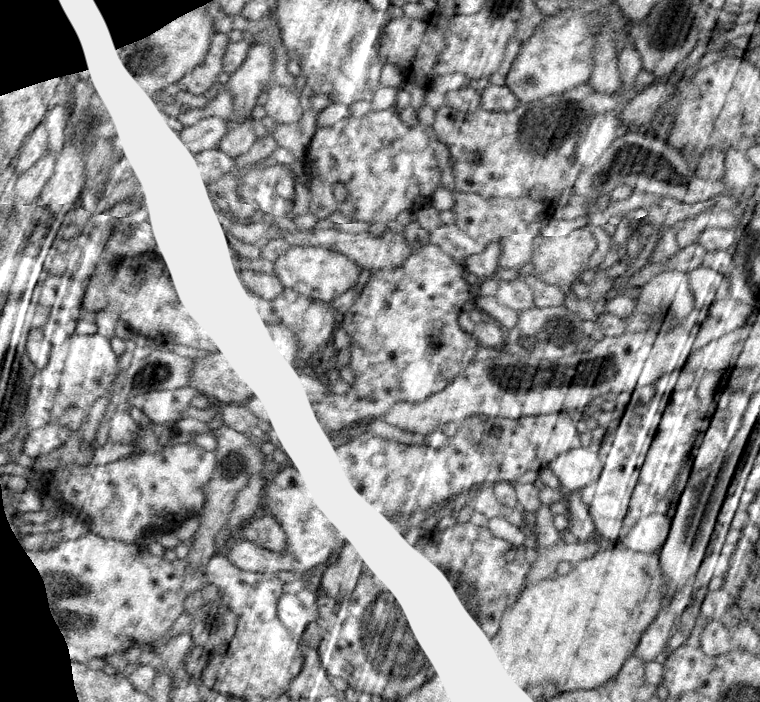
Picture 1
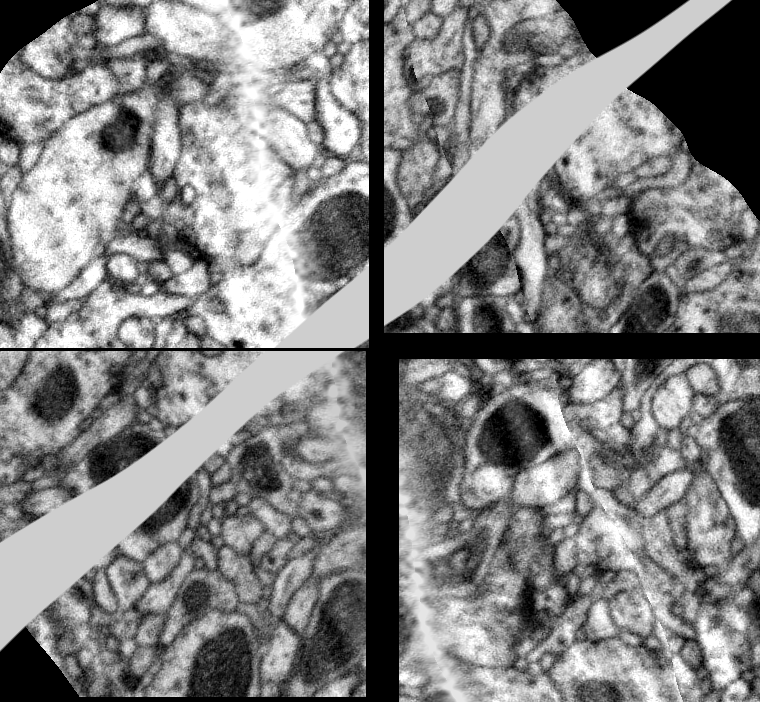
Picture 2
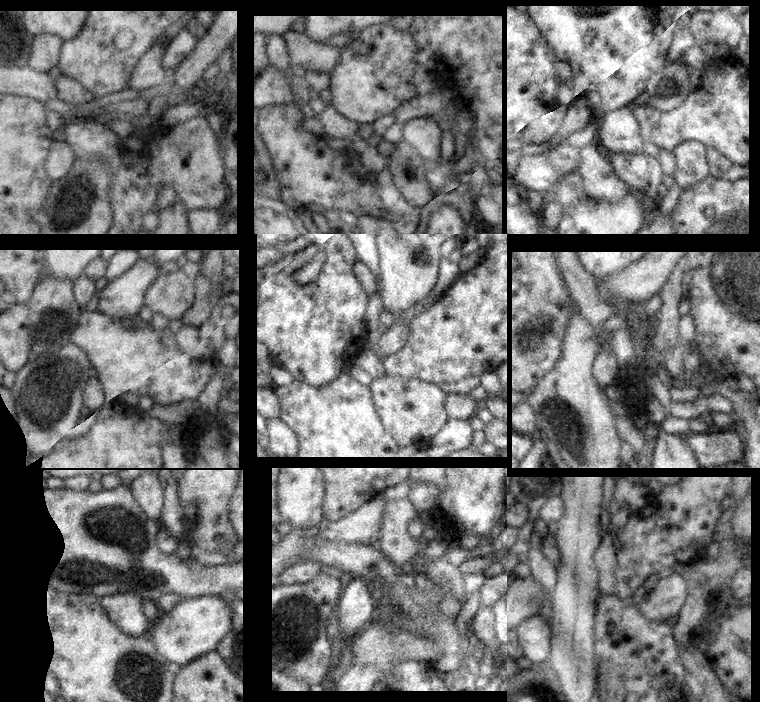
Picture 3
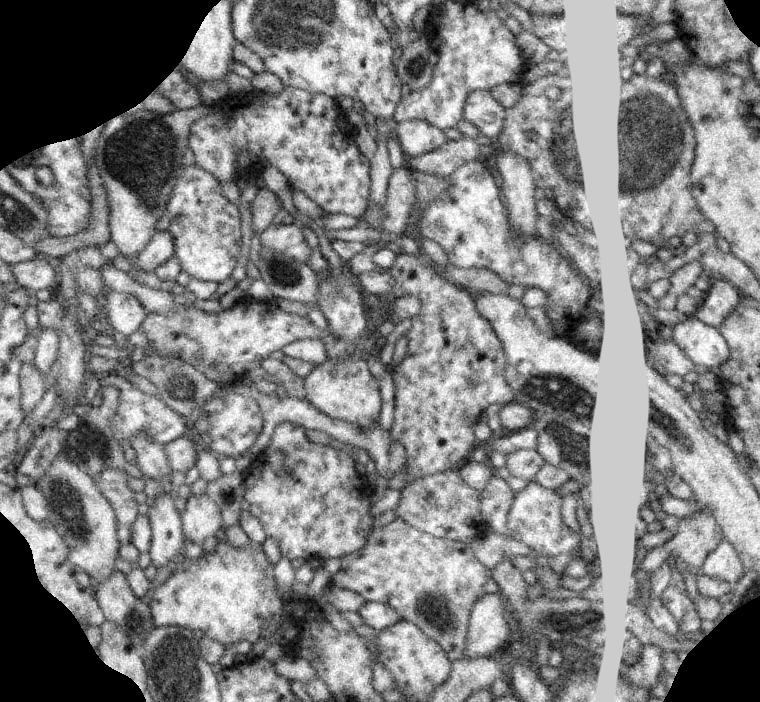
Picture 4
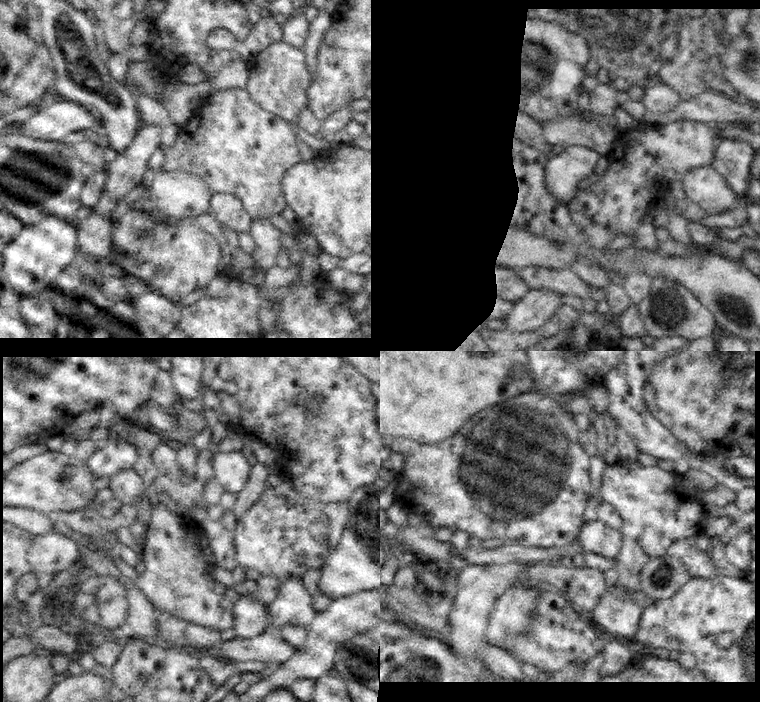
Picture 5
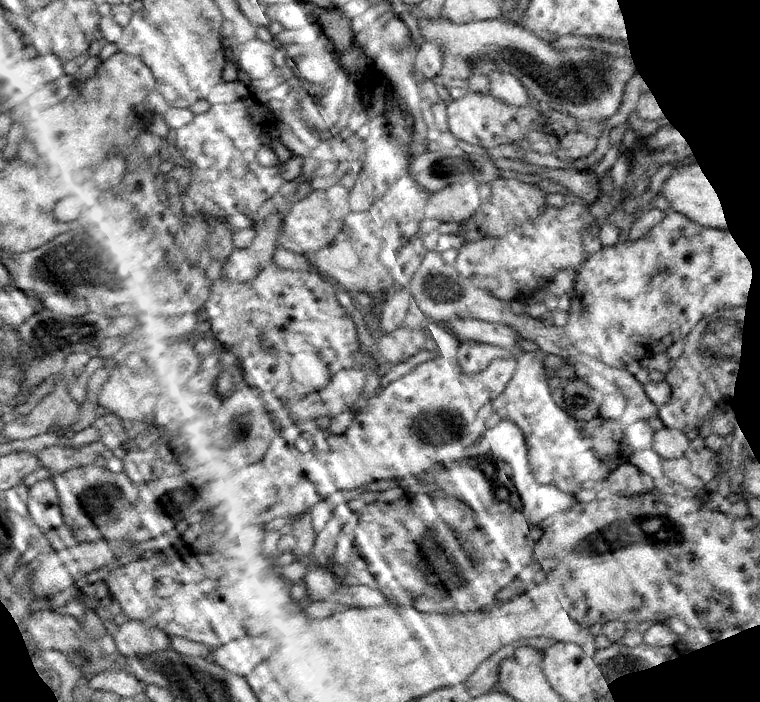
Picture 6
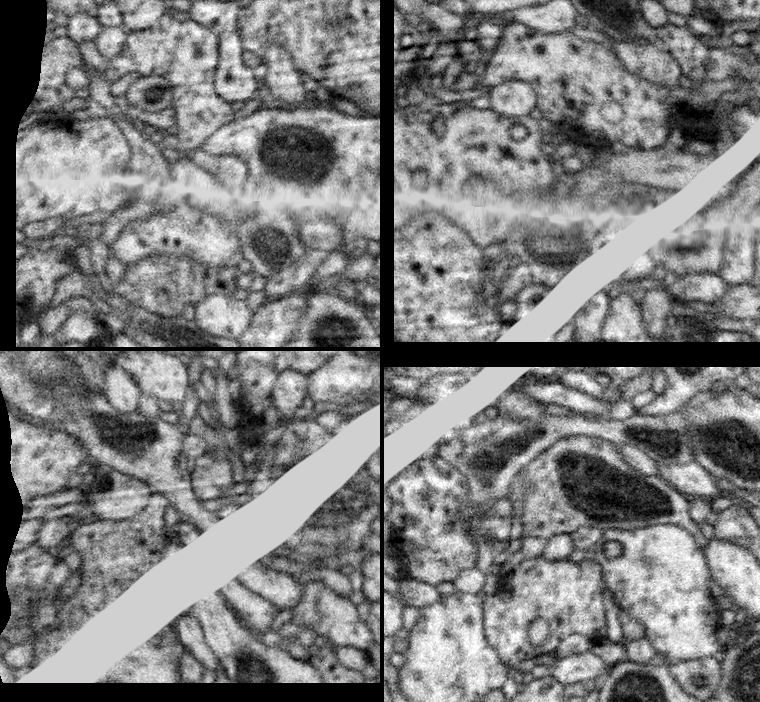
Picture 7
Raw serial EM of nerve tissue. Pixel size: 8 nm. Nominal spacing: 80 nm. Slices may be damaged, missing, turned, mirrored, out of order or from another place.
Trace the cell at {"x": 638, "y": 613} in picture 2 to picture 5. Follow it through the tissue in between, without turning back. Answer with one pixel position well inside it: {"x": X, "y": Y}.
{"x": 24, "y": 680}

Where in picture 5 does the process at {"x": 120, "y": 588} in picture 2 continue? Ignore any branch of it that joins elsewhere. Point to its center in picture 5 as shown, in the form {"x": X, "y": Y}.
{"x": 504, "y": 283}

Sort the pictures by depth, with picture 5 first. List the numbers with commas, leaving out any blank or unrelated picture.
5, 3, 4, 1, 6, 7, 2

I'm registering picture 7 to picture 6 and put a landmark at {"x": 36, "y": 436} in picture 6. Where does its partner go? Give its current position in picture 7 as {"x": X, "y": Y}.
{"x": 728, "y": 327}

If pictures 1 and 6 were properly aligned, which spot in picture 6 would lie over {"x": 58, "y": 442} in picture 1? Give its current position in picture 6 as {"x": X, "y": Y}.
{"x": 564, "y": 157}

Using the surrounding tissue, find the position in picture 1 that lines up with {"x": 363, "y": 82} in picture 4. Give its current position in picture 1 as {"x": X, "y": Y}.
{"x": 163, "y": 576}

